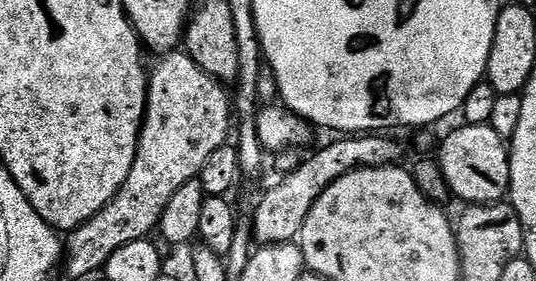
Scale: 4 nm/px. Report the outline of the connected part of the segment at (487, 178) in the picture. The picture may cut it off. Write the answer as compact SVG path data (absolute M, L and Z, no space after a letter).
M462 124L441 145L439 164L454 198L469 205L491 205L508 198L511 183L511 154L506 138L488 124Z

